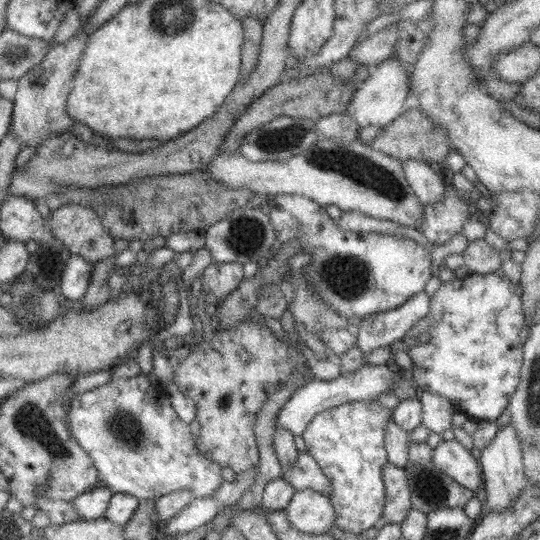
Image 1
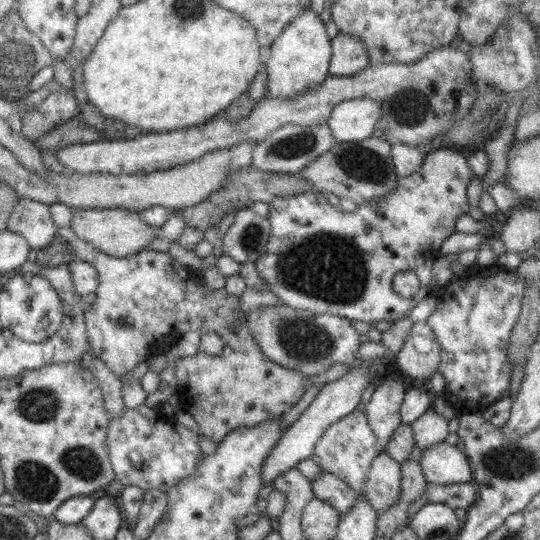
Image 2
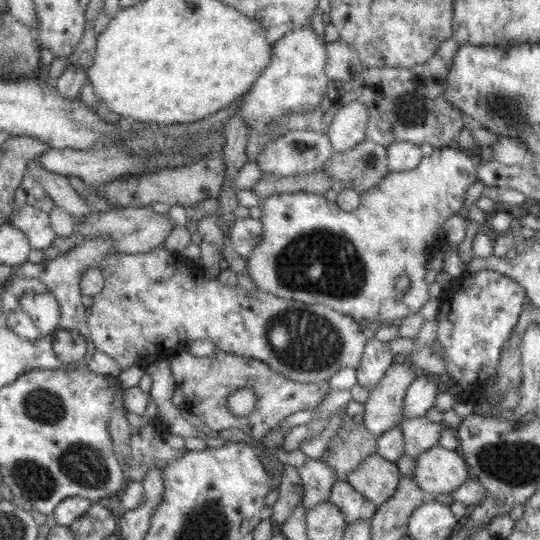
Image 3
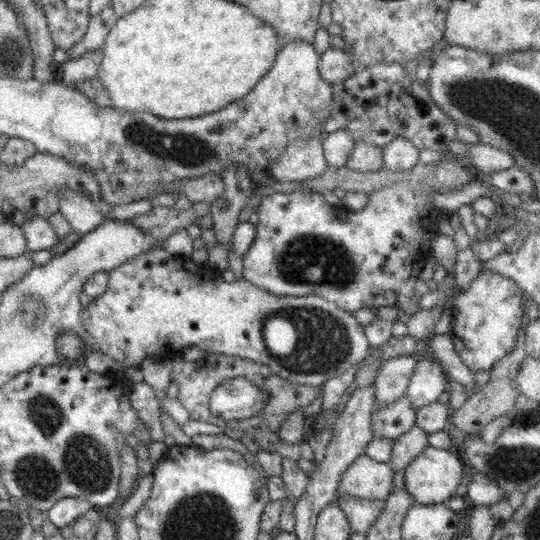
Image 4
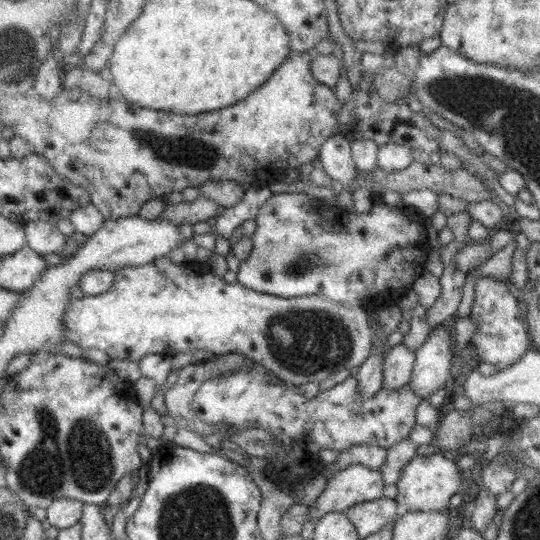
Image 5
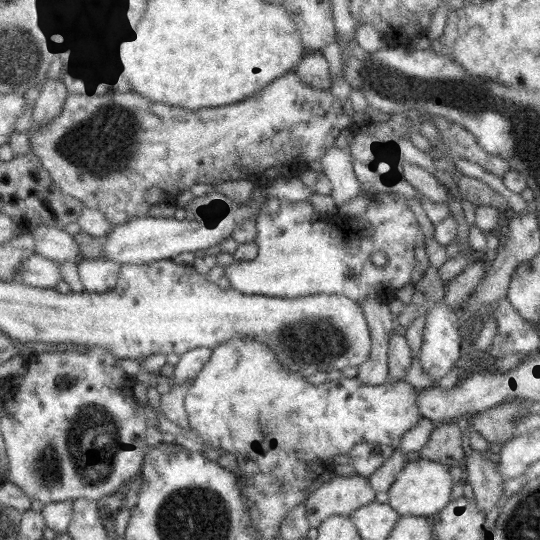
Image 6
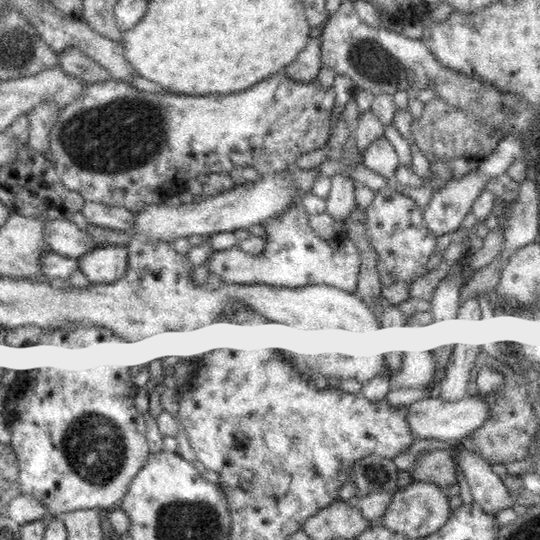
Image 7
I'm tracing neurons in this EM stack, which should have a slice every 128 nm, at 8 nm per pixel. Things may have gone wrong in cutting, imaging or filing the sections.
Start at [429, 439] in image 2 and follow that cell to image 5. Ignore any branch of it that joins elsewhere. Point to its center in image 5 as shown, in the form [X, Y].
[404, 453]

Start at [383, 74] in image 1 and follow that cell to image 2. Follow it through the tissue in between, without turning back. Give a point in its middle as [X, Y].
[355, 120]

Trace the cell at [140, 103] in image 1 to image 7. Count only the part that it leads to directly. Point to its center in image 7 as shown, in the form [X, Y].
[216, 34]

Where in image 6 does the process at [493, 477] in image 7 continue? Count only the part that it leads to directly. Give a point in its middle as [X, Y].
[482, 474]

